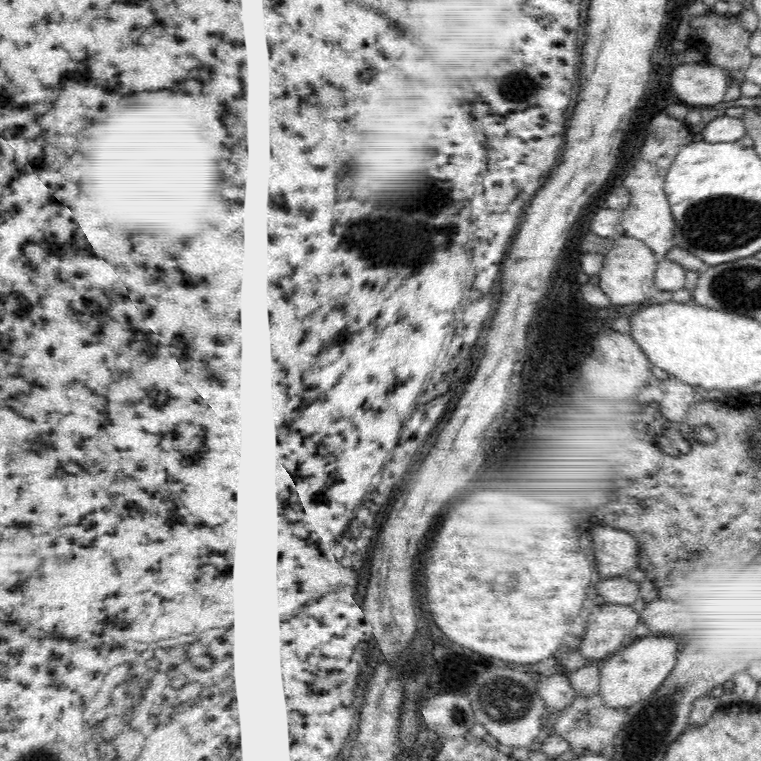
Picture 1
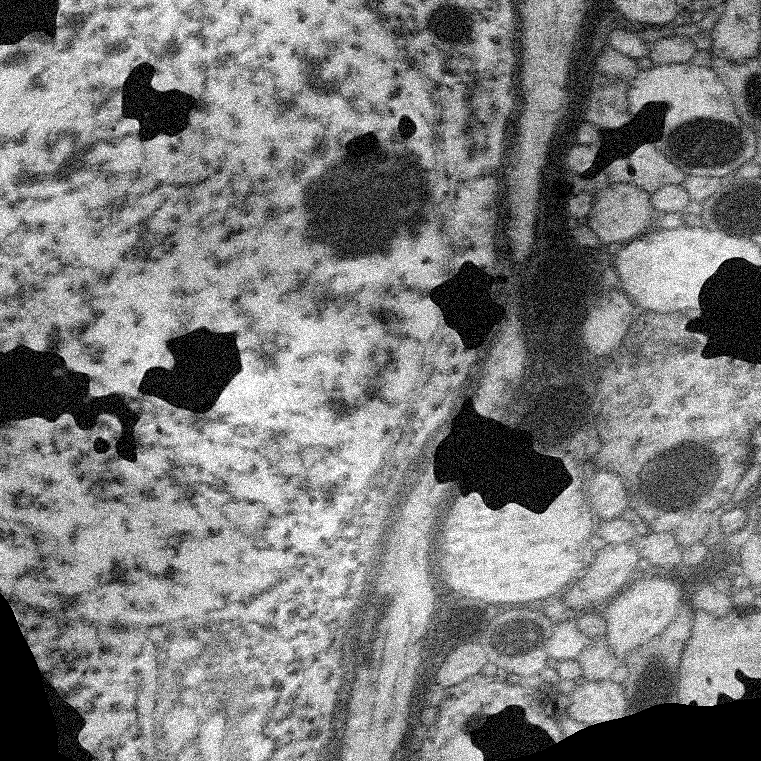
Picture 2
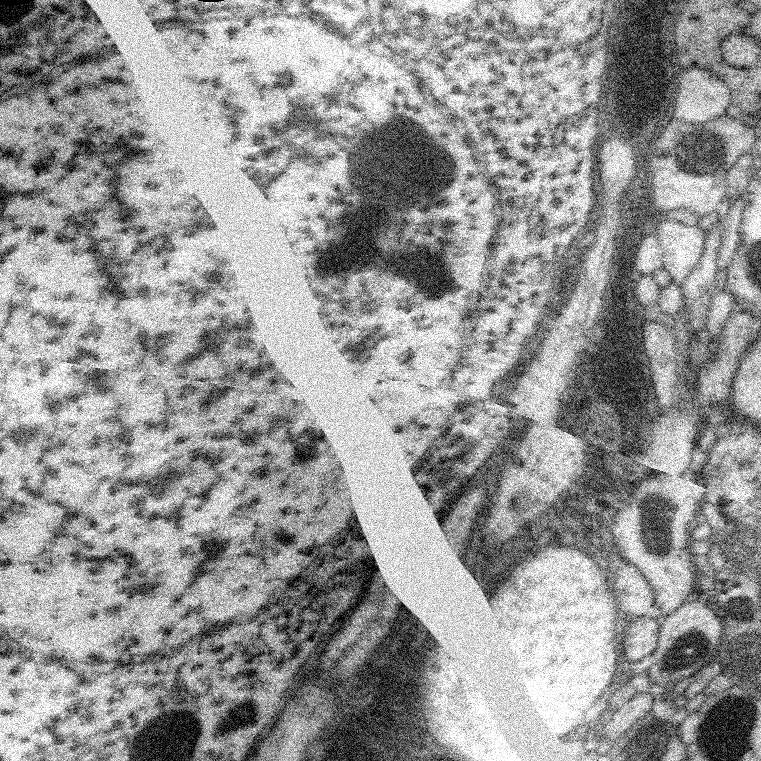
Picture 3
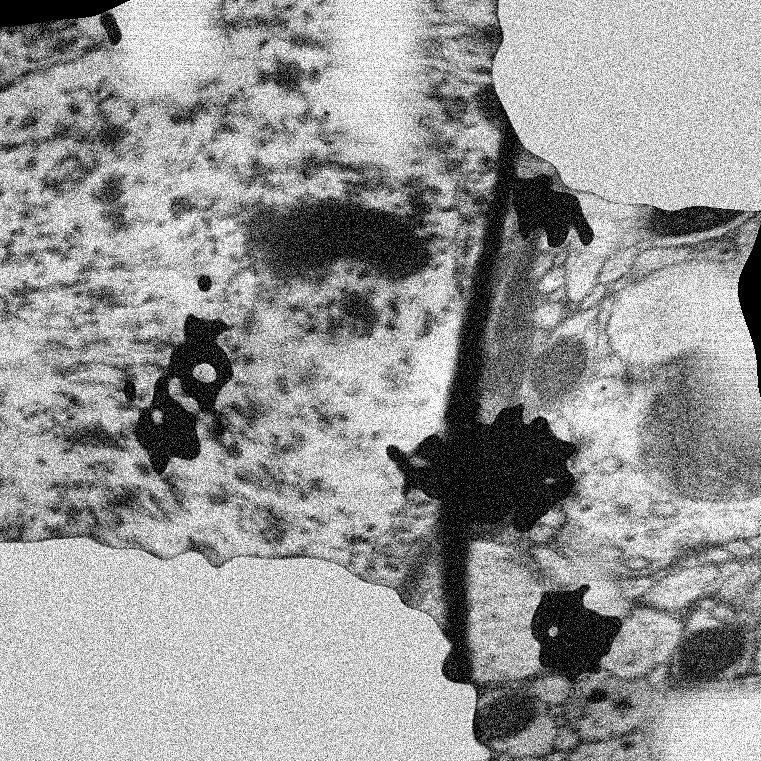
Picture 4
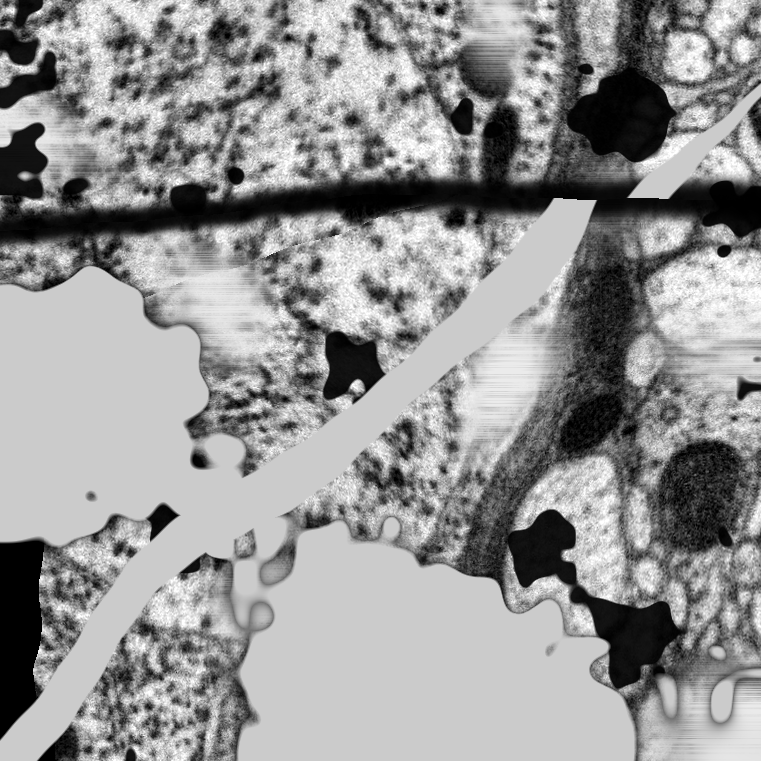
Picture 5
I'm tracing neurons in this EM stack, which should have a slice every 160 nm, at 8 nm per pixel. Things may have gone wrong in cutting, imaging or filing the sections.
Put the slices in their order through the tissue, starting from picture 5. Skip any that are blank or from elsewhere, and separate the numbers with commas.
5, 2, 1, 4, 3

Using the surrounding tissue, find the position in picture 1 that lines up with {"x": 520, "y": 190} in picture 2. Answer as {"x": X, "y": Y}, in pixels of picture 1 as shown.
{"x": 540, "y": 237}

